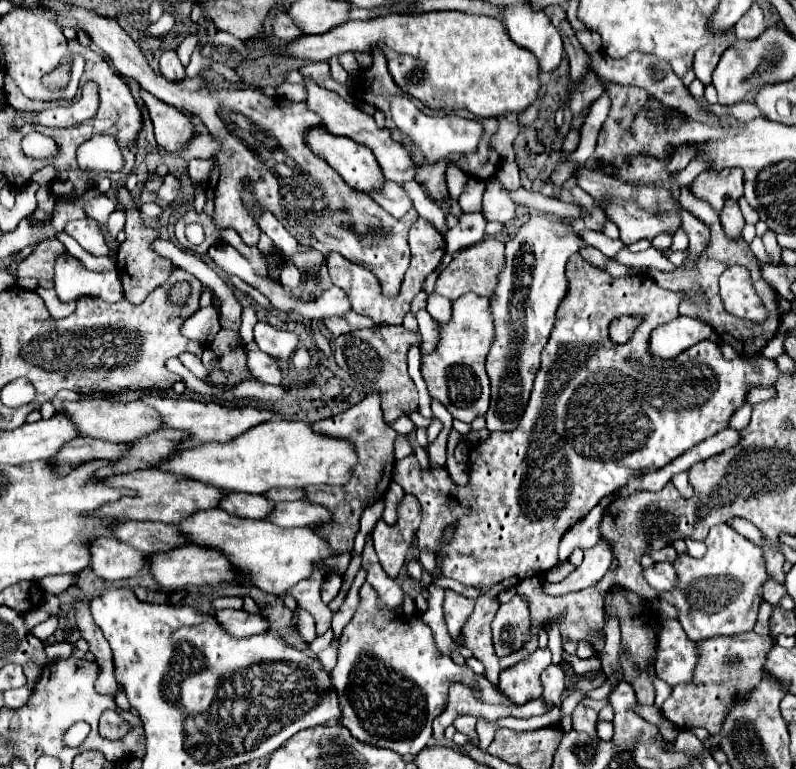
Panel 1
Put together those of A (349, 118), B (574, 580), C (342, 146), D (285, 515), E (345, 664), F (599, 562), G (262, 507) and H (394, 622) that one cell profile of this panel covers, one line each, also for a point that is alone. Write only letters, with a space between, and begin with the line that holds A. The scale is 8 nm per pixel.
A
B F
C
D
E H
G

